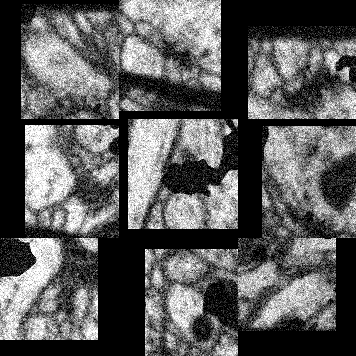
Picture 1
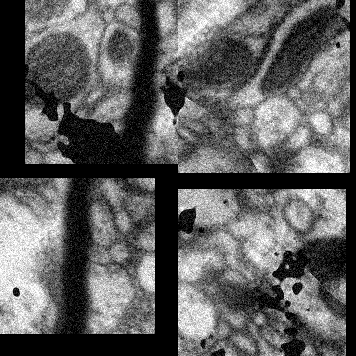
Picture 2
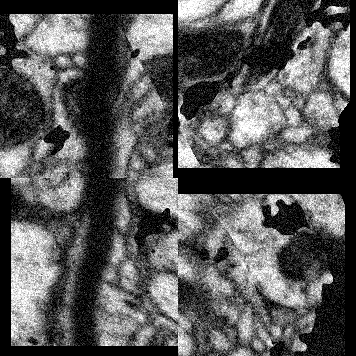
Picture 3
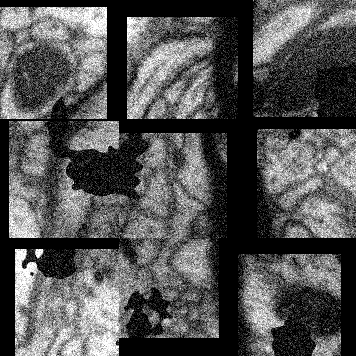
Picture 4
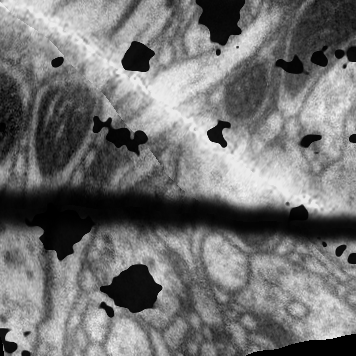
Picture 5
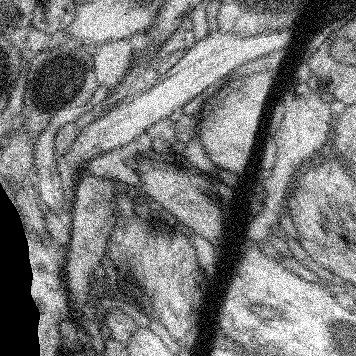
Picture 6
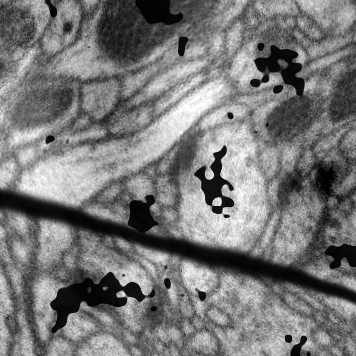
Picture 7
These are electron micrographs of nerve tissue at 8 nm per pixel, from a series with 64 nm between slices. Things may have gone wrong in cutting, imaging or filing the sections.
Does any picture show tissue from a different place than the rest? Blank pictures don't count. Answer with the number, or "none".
none

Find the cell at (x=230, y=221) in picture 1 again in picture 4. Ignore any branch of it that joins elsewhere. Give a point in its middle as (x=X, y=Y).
(x=115, y=292)

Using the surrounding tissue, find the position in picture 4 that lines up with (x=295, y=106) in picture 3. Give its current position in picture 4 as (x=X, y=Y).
(x=332, y=154)

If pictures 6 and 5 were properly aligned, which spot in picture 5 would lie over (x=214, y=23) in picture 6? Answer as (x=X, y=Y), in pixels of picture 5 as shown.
(x=179, y=49)

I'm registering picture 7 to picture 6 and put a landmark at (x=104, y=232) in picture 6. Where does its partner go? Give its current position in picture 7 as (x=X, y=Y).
(x=70, y=251)

